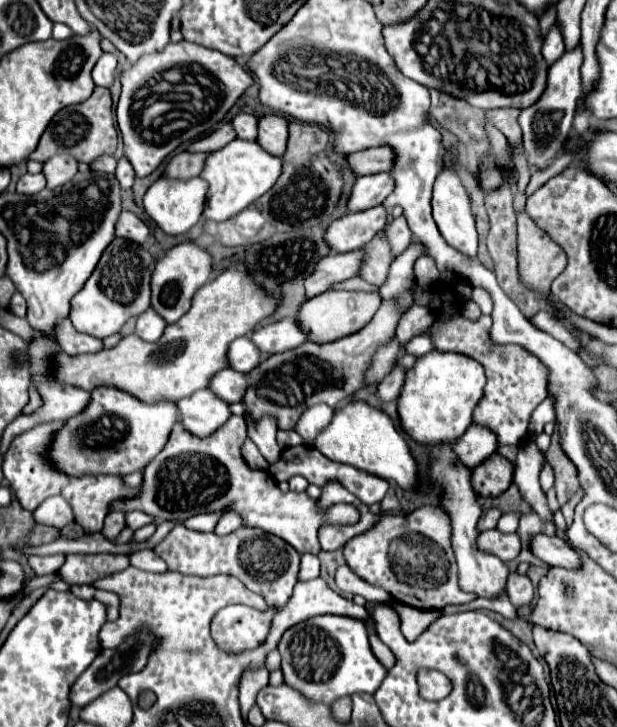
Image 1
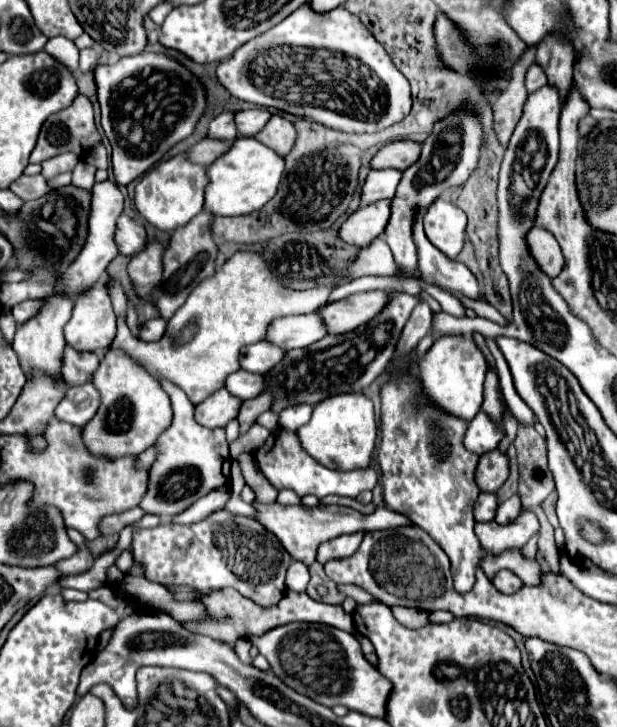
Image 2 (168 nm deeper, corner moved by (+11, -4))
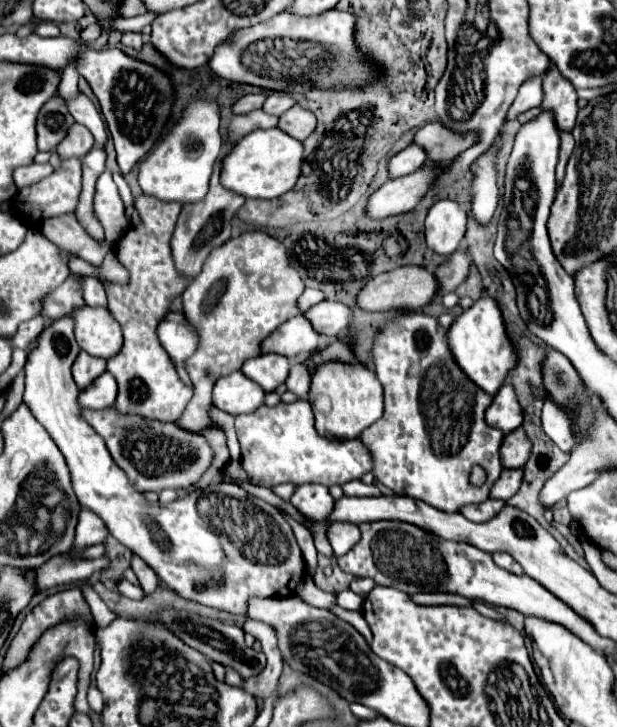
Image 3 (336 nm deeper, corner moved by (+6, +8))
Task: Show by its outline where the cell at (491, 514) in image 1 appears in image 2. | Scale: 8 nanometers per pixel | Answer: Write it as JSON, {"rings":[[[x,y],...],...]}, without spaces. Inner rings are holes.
{"rings":[[[482,492],[474,504],[474,520],[476,522],[490,522],[494,520],[498,502],[496,502],[496,494],[486,494]]]}

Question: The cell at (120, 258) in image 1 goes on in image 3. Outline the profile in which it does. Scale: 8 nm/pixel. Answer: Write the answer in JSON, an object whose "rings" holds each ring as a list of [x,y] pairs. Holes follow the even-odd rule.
{"rings":[[[81,306],[73,312],[75,340],[81,350],[103,360],[113,358],[123,346],[123,334],[117,320],[105,308]]]}

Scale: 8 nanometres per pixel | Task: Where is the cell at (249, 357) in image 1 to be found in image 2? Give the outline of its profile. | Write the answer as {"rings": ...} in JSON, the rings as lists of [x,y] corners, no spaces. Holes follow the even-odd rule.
{"rings":[[[262,340],[262,342],[256,342],[256,344],[240,350],[240,368],[248,370],[252,374],[266,374],[282,358],[284,358],[282,348],[272,346],[270,342]]]}

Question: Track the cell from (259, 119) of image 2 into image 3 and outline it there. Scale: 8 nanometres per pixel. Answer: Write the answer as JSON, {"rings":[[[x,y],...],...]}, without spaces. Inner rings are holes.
{"rings":[[[271,94],[267,98],[267,102],[263,104],[263,110],[267,114],[275,114],[275,116],[281,116],[285,110],[289,110],[291,106],[295,106],[295,100],[289,96],[289,94]]]}

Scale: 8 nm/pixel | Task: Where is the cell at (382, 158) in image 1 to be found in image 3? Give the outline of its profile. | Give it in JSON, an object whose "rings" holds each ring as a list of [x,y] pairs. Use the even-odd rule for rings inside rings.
{"rings":[[[431,122],[415,134],[417,146],[425,148],[431,160],[453,160],[469,146],[477,144],[477,132],[453,132],[441,122]]]}

